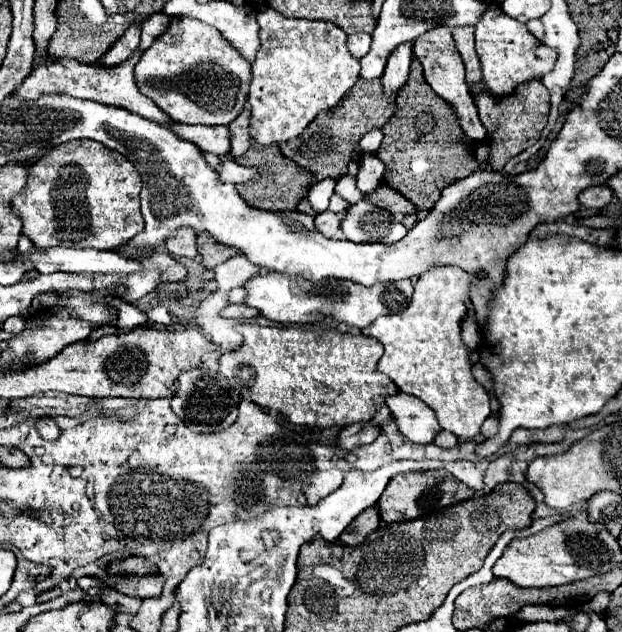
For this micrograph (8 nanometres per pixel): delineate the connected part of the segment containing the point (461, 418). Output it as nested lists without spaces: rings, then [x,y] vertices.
[[[431,267],[417,279],[413,299],[407,309],[379,317],[369,329],[365,329],[367,335],[381,341],[385,347],[385,353],[377,365],[379,371],[389,375],[391,381],[399,387],[399,391],[415,395],[423,403],[427,403],[435,411],[439,425],[455,433],[459,439],[473,439],[479,433],[483,421],[491,415],[489,393],[473,379],[471,363],[469,363],[469,349],[461,341],[461,319],[467,309],[465,301],[469,297],[471,279],[473,277],[459,267]]]

